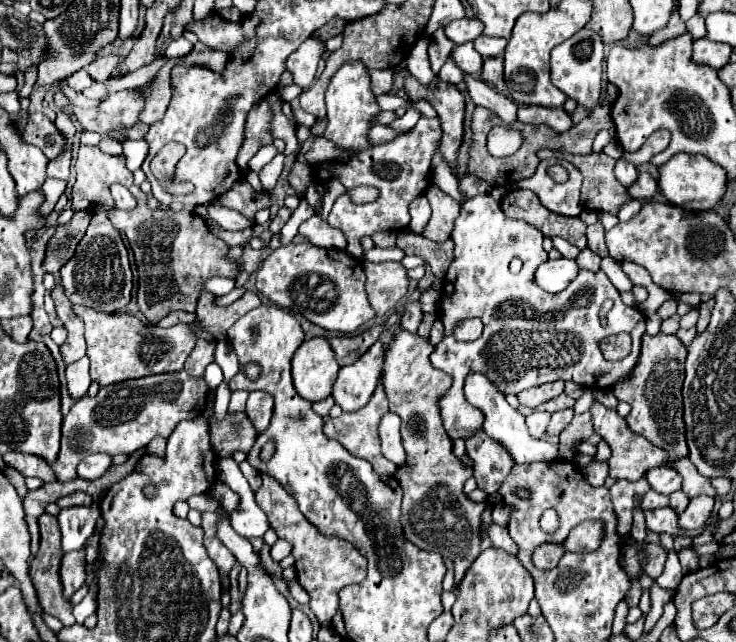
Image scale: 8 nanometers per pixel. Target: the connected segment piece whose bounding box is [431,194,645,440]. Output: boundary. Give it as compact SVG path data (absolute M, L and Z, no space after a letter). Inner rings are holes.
M475 196L469 198L461 208L461 214L455 222L451 240L455 242L455 260L451 262L445 280L443 280L443 292L441 292L441 320L445 326L445 338L435 346L431 354L431 364L433 368L449 374L453 378L451 390L443 394L439 400L439 410L441 418L445 424L445 430L453 440L469 438L483 426L483 412L473 408L465 398L463 398L463 382L469 370L481 370L491 378L491 382L497 384L497 388L505 394L519 394L521 390L541 386L545 382L555 382L555 380L573 380L577 384L583 384L587 388L599 386L599 388L611 388L617 380L629 376L633 366L637 364L639 358L639 348L641 348L641 338L645 334L645 316L637 308L629 308L621 302L621 294L617 288L611 284L607 274L603 270L599 272L589 272L589 270L579 270L577 278L557 294L543 292L539 286L533 284L533 272L539 264L547 260L547 252L543 250L543 234L535 230L533 226L519 222L519 220L509 220L499 202L493 200L493 196ZM513 256L519 256L523 262L523 268L519 274L511 274L509 262ZM611 300L613 306L609 312L601 314L603 302ZM479 316L483 320L483 334L481 338L473 342L457 342L453 336L453 330L457 322ZM619 332L629 332L633 338L633 348L627 356L627 360L619 362L607 362L599 350L599 340L609 336L609 334L619 334Z

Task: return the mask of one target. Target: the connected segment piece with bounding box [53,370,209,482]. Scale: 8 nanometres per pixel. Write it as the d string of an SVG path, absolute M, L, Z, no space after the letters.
M185 370L169 372L159 376L145 376L139 380L125 380L111 384L99 390L95 398L83 396L75 402L69 414L63 418L63 436L61 452L53 464L53 472L59 482L73 480L77 464L93 452L115 454L133 454L135 450L147 446L155 436L169 438L175 426L181 420L191 420L201 416L201 398L203 410L207 406L209 386L205 378L191 378Z

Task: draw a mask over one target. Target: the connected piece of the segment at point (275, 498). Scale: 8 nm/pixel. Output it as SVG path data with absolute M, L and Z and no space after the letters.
M273 478L263 480L261 488L255 492L255 500L263 508L263 512L269 516L269 524L277 532L277 536L281 540L287 540L293 546L291 554L295 558L297 580L305 588L305 592L311 596L309 606L317 614L319 622L323 626L329 624L339 608L339 596L337 596L339 590L347 584L355 584L365 578L365 574L367 574L365 558L359 554L359 550L355 550L353 544L349 544L345 540L327 538L327 536L323 538L323 534L317 530L317 526L313 526L301 514L301 510L293 502L293 496L289 492L285 492L283 486L279 482L275 482Z

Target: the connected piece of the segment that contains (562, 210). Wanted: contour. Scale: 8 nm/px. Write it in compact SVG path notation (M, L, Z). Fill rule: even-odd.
M557 158L541 160L535 174L527 180L519 180L517 184L519 184L519 188L529 188L531 192L535 192L539 196L541 204L555 214L575 217L579 216L583 210L580 200L583 174L567 160L557 160ZM551 164L561 164L563 168L567 169L569 180L565 184L556 183L547 174L547 166L551 166Z

